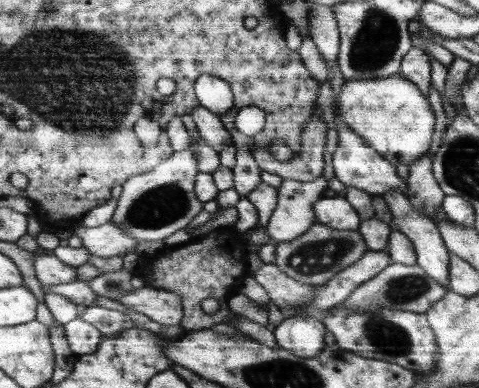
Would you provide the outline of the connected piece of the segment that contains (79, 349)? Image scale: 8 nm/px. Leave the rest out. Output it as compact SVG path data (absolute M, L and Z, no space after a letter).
M82 317L65 325L67 335L74 352L81 355L94 354L99 351L106 335L91 322L86 322Z

